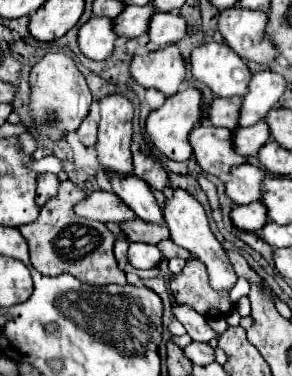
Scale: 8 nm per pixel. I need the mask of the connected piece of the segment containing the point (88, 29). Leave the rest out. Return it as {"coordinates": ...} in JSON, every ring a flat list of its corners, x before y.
{"coordinates":[[92,16,78,32,80,52,90,60,106,60,112,54,116,34,112,30,112,20]]}

